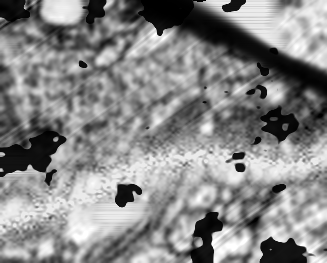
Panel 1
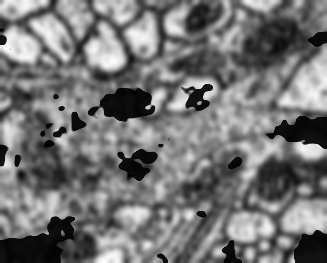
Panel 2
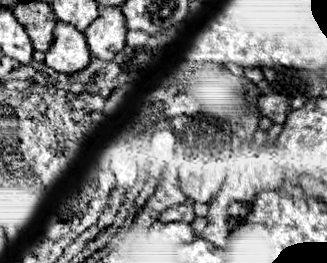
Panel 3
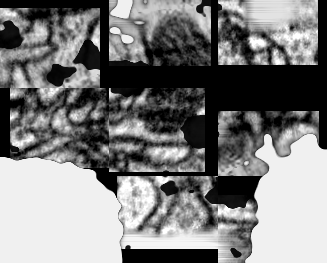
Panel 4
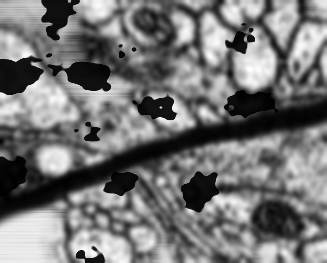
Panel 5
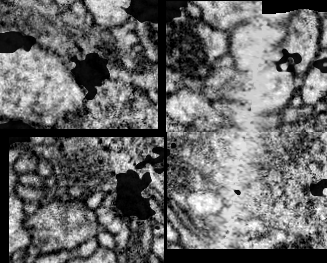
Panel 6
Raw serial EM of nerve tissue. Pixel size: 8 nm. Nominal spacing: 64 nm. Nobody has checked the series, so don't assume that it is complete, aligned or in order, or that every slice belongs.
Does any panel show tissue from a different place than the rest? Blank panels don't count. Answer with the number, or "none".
4

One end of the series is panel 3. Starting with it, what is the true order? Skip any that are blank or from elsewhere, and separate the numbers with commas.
3, 1, 2, 5, 6

